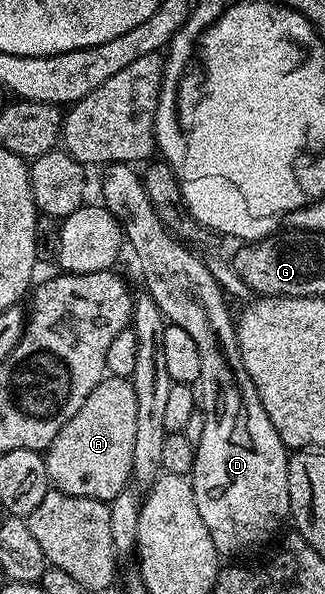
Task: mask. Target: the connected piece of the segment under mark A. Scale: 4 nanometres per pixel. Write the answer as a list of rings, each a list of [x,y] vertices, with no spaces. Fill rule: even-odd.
[[[106,376],[87,396],[83,408],[59,428],[55,440],[51,440],[48,450],[44,451],[45,467],[52,479],[52,489],[67,496],[83,496],[100,502],[112,502],[119,492],[130,485],[133,476],[133,457],[135,456],[135,388],[128,378]]]

